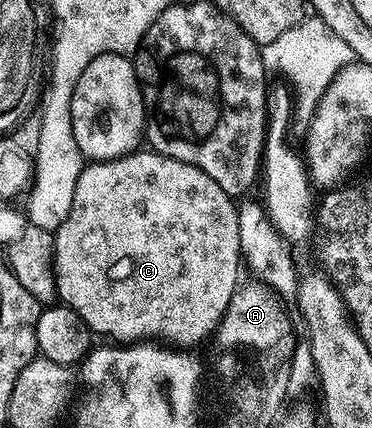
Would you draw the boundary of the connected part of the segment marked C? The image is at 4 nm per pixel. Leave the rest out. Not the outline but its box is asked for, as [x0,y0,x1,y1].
[54,150,243,345]

